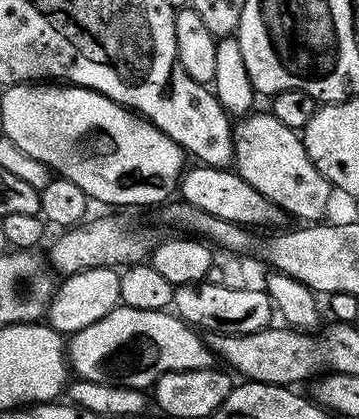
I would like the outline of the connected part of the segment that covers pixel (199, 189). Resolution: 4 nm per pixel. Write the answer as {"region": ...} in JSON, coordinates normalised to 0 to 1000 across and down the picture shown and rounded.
{"region":[[[563,389],[540,399],[546,403],[524,401],[507,415],[493,449],[496,468],[538,494],[560,494],[560,504],[582,504],[582,513],[604,513],[604,523],[638,523],[638,532],[691,542],[777,542],[791,535],[788,501],[774,499],[749,475],[738,475],[738,465],[727,465],[694,437],[682,437],[682,427],[663,413],[641,401],[596,403],[593,396]]]}

